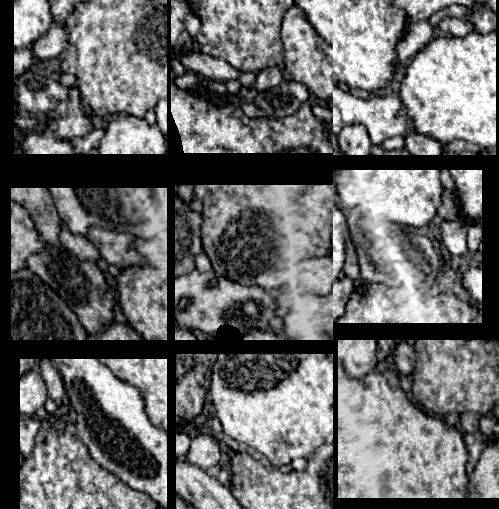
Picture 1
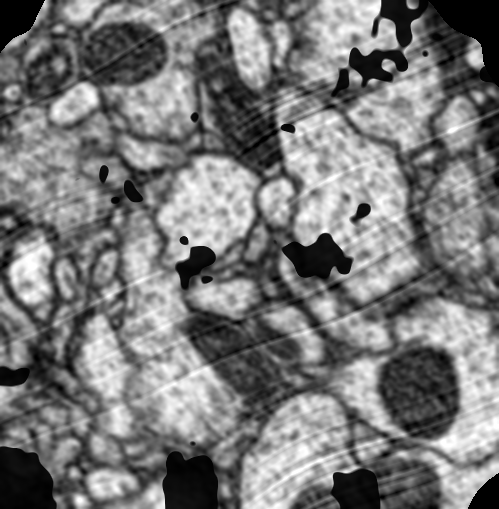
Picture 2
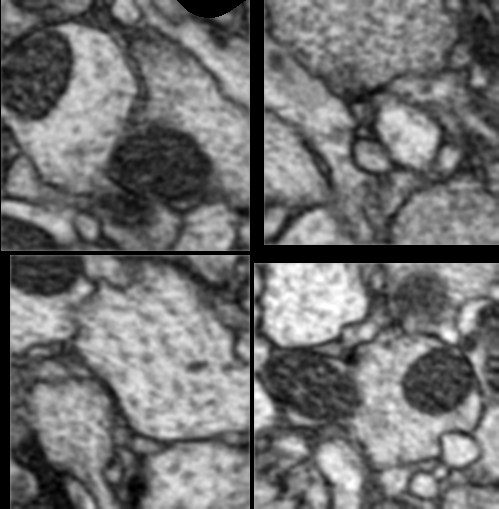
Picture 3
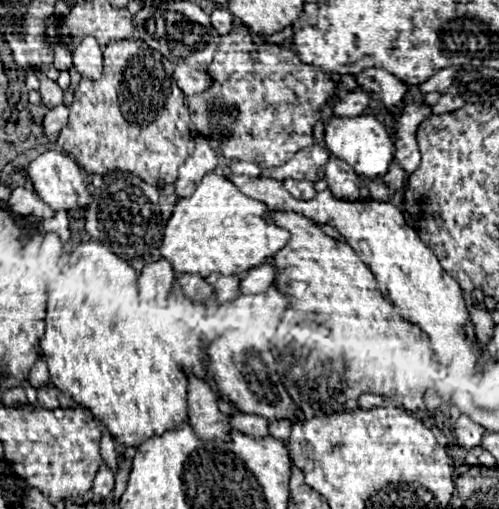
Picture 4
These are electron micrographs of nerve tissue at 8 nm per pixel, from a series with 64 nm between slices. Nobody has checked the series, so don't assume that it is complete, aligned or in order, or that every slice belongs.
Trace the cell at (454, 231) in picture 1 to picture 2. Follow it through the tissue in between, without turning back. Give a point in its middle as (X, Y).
(350, 42)

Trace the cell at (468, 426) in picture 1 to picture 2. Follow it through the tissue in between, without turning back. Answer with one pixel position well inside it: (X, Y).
(426, 178)

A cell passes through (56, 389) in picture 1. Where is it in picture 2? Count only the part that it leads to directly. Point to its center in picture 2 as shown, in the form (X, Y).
(103, 446)

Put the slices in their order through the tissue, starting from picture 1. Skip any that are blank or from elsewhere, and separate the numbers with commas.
1, 3, 4, 2

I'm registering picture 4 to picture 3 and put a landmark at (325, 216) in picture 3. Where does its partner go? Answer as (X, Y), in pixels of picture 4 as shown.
(281, 229)

